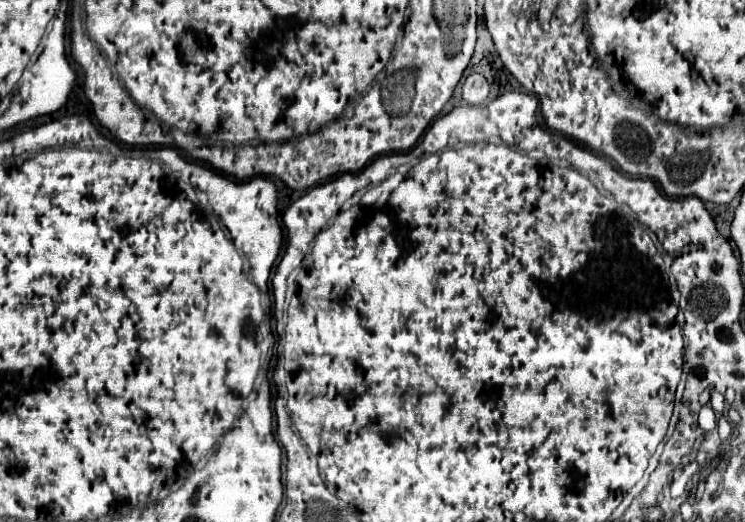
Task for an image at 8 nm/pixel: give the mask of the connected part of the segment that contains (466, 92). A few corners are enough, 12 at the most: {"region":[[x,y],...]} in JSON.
{"region":[[481,73],[463,83],[463,99],[479,105],[489,97],[489,83]]}

